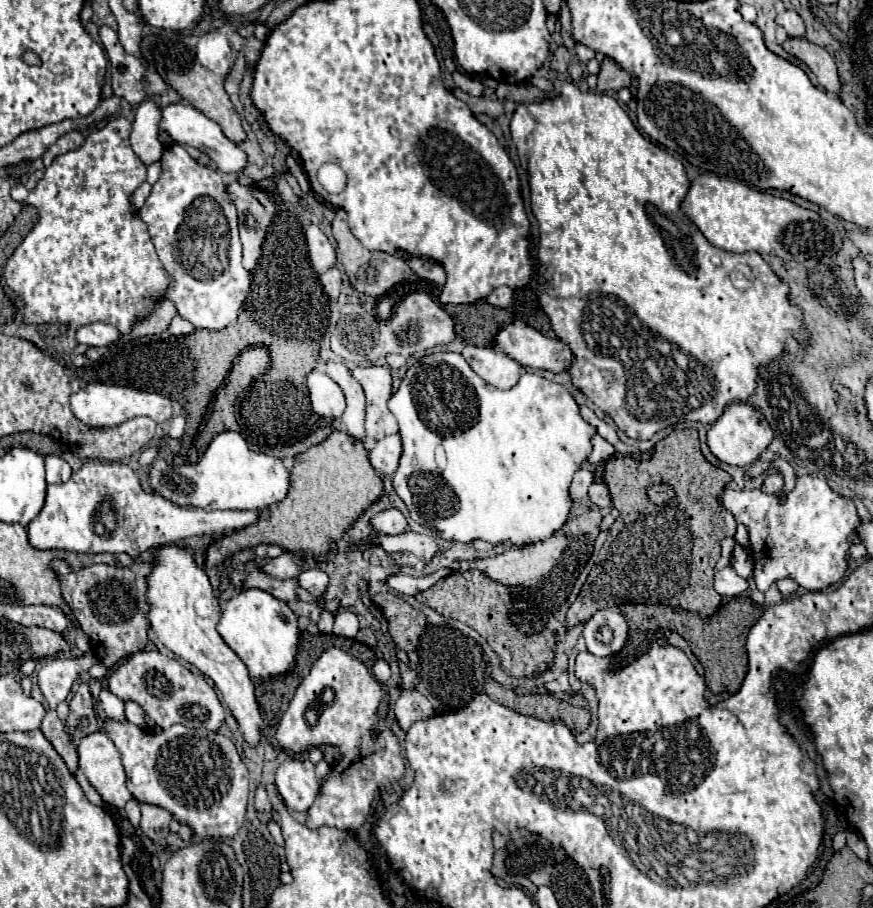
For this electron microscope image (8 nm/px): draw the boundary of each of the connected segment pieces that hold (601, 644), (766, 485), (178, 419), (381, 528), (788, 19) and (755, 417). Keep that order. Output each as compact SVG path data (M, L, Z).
M615 608L595 612L583 626L587 650L595 656L619 652L627 640L627 622Z
M771 472L763 480L763 490L765 492L779 492L783 488L783 474L781 472Z
M179 414L173 417L170 423L169 436L174 439L181 439L185 430L186 416Z
M397 508L381 510L371 518L371 526L379 534L405 534L407 530L407 518Z
M787 10L775 18L779 26L785 28L789 38L805 38L805 22L795 10Z
M747 402L729 404L707 430L707 446L711 454L731 466L751 466L761 456L761 452L771 444L771 440L773 440L773 430L769 422L759 412L759 408Z

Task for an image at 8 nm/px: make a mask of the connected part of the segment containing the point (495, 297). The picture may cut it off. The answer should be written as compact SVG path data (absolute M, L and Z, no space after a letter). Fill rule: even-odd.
M499 286L495 288L489 296L487 296L487 302L491 306L497 306L497 308L507 308L511 304L511 296L513 296L513 290L507 288L507 286Z

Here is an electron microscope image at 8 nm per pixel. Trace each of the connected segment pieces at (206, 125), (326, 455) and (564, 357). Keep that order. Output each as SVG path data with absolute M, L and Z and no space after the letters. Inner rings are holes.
M169 104L165 108L161 108L161 120L159 120L159 130L167 132L175 142L185 144L185 146L193 146L203 154L209 154L209 158L217 164L219 170L223 172L239 172L245 168L247 160L245 154L237 148L237 144L229 142L219 124L215 124L213 120L209 120L207 116L203 116L199 110L195 110L189 104Z
M331 432L327 440L321 444L309 448L307 452L299 454L295 458L293 468L289 470L289 492L285 500L265 508L259 512L259 520L227 534L223 540L229 544L233 550L243 550L243 548L255 548L259 544L277 544L287 552L293 552L305 560L315 560L315 562L327 562L331 560L331 538L333 542L343 536L343 532L357 520L357 516L371 506L379 496L383 494L383 482L379 474L373 470L369 464L367 452L359 440L353 440L345 432Z
M519 320L499 328L493 338L493 348L505 352L521 366L535 370L561 372L569 368L569 362L573 358L567 344L557 338L547 338Z

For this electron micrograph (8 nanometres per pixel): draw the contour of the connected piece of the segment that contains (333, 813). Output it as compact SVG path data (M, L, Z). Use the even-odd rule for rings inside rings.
M329 648L325 650L317 662L311 666L309 676L305 676L301 680L301 684L295 690L293 700L289 702L287 712L283 714L278 729L276 731L276 739L285 750L290 750L295 753L301 753L312 747L321 745L339 746L341 750L341 762L337 762L331 772L327 772L327 776L323 778L321 790L313 802L313 806L307 810L307 828L317 830L321 826L335 826L339 830L349 830L349 832L357 832L365 820L371 814L371 804L375 794L384 786L397 784L403 774L405 774L405 760L401 756L401 748L397 742L397 736L393 734L389 722L385 716L379 714L377 706L383 700L383 690L381 684L371 676L371 672L367 670L367 666L363 662L359 662L357 658L353 658L349 652L341 650L341 648ZM325 688L333 688L335 692L335 702L331 706L323 706L319 712L319 720L315 726L310 727L305 720L305 712L311 704L315 704L319 700L319 696L323 694Z

